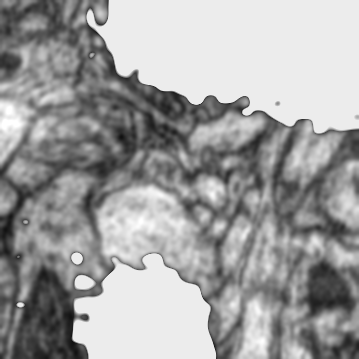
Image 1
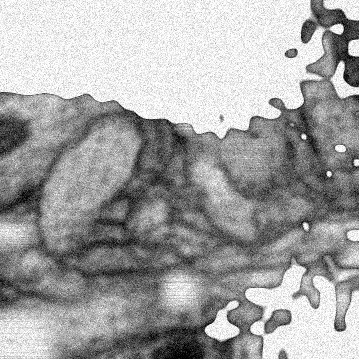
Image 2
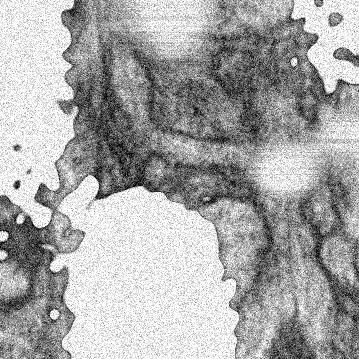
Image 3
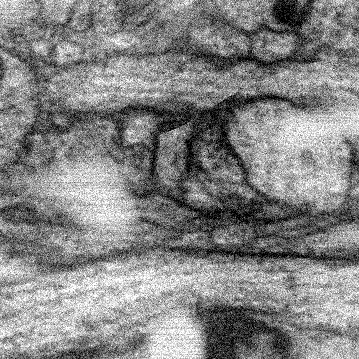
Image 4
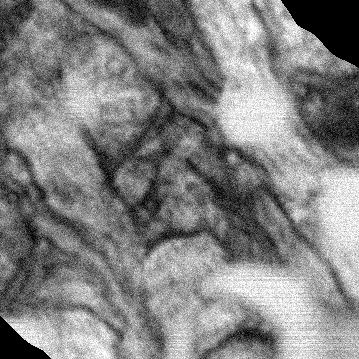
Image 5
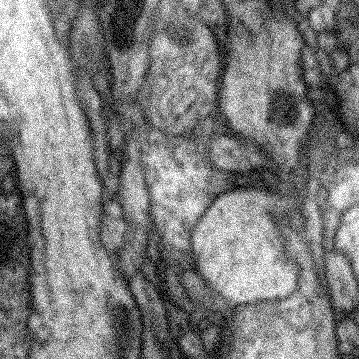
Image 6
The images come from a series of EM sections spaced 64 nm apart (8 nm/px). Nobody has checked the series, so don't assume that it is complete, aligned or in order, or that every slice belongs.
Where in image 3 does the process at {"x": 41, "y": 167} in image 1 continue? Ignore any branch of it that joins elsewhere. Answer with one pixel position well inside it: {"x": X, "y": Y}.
{"x": 319, "y": 208}

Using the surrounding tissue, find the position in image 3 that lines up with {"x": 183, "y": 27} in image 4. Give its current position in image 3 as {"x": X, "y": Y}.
{"x": 339, "y": 170}

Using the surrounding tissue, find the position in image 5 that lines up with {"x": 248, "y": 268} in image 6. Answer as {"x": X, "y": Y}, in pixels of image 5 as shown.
{"x": 196, "y": 320}

